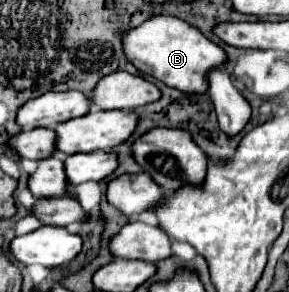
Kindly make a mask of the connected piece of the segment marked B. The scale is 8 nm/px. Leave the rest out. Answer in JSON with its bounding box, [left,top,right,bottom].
[123,16,229,94]

